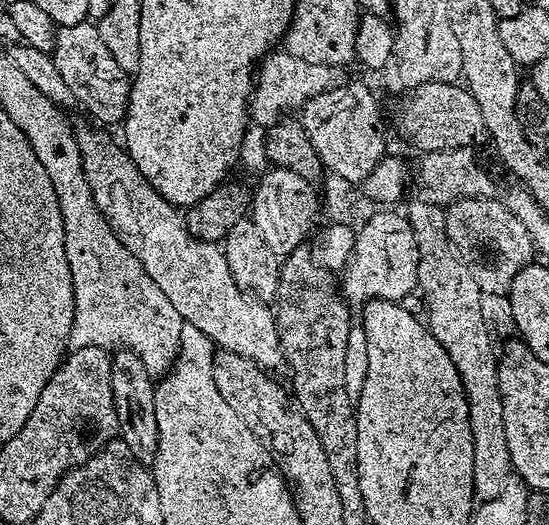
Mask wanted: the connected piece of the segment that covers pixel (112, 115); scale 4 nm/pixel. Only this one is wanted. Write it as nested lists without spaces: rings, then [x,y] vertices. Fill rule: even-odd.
[[[86,21],[70,27],[58,27],[51,54],[72,102],[77,102],[93,118],[90,120],[101,125],[120,124],[124,120],[131,79],[123,69],[119,69],[119,64],[115,62],[115,57],[111,57],[107,45],[103,45],[103,37],[99,37],[94,24]]]

